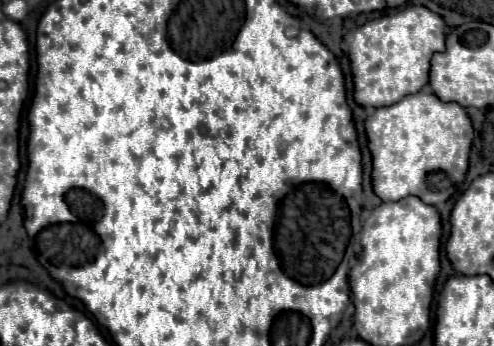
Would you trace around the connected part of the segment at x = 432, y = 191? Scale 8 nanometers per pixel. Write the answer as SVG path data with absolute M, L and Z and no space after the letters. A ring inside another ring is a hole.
M421 90L397 104L377 108L365 120L365 130L373 156L373 190L381 200L401 200L413 194L437 206L465 182L473 124L457 102L441 102L431 90Z

